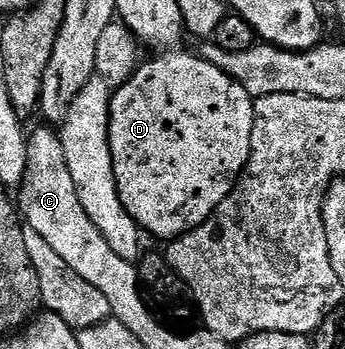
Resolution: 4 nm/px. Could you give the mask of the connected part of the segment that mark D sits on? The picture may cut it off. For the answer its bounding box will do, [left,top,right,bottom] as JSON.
[109,51,255,241]

